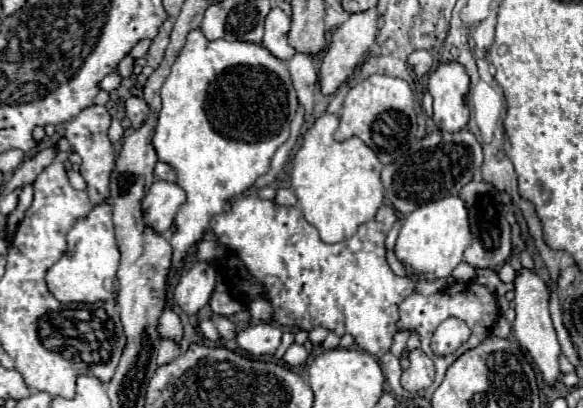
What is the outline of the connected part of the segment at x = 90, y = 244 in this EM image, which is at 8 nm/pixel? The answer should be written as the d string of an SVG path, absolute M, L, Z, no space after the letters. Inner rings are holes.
M92 205L90 213L72 225L66 241L66 253L46 273L50 293L62 303L96 303L110 299L116 293L116 271L120 261L112 227L112 205Z

